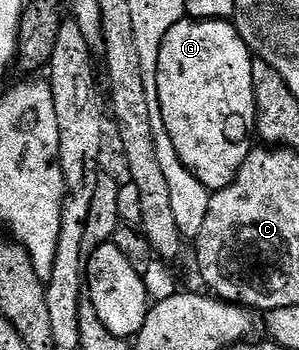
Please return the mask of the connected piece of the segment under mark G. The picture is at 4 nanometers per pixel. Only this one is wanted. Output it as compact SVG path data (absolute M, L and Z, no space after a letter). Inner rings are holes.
M182 20L166 32L162 40L162 48L158 52L158 68L156 83L158 84L158 100L162 108L162 124L166 124L166 132L170 136L170 144L174 144L174 152L178 152L178 160L186 164L186 168L210 192L226 188L234 180L238 168L246 160L248 153L254 148L254 131L256 129L256 105L254 104L254 55L231 21L228 22L188 22Z

